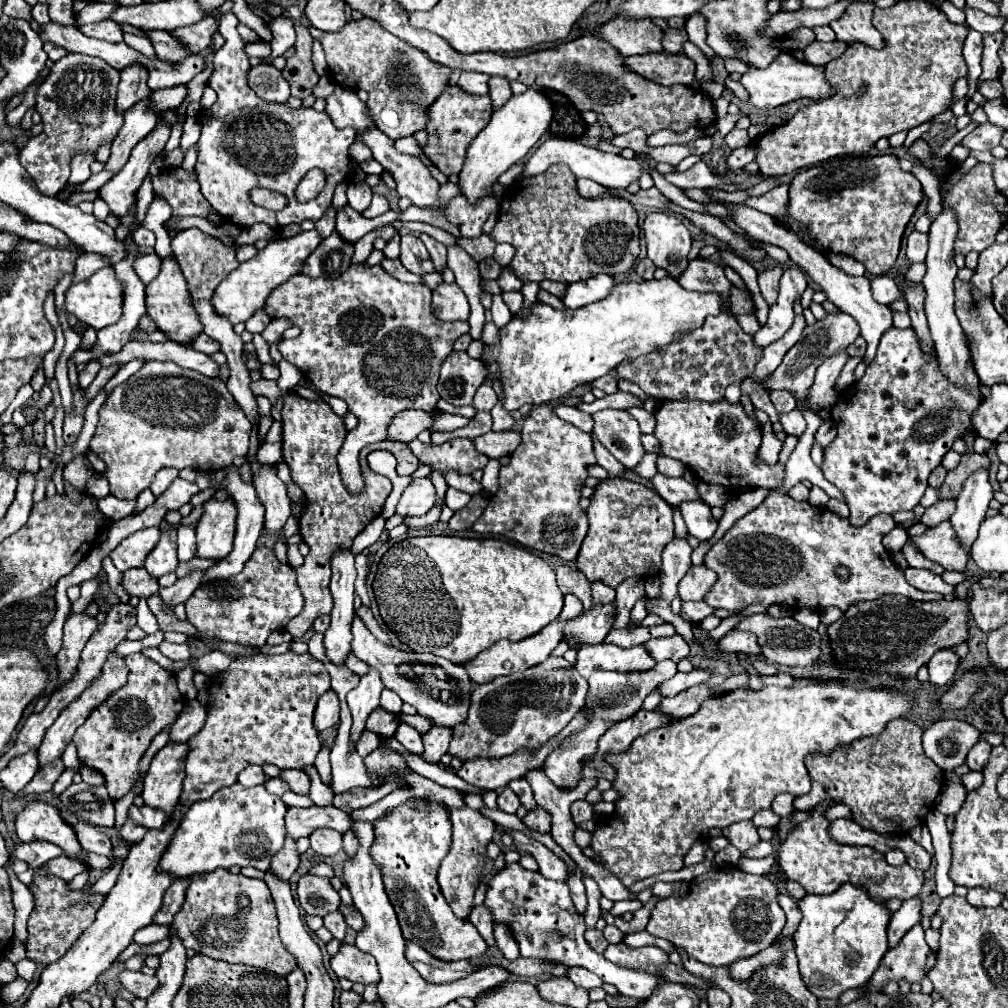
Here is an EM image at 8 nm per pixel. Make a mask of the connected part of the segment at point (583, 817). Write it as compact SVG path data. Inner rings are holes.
M578 800L570 806L570 814L576 820L576 824L588 832L596 830L596 820L594 820L594 808L586 800Z

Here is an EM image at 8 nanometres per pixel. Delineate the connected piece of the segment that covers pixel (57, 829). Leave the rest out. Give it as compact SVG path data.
M30 802L24 806L24 810L16 816L16 834L22 842L32 840L46 840L56 846L60 846L70 858L76 858L86 864L84 858L78 858L76 854L82 854L80 842L74 836L72 826L68 826L60 812L46 804L46 802Z

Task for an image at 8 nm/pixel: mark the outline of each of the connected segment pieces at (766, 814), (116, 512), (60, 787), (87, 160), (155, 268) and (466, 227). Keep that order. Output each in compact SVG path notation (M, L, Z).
M766 808L766 810L762 810L762 812L756 812L754 818L752 818L752 822L756 824L756 828L758 828L758 826L774 828L774 826L780 822L780 818L778 818L770 808Z
M106 496L102 500L98 500L98 510L102 510L102 514L110 520L110 522L118 522L126 516L132 514L136 502L134 500L118 500L114 496Z
M66 768L66 770L62 772L62 776L58 778L58 782L54 784L52 792L54 792L54 794L62 794L62 792L72 784L72 776L74 776L74 772L76 772L74 768Z
M78 152L72 162L70 162L70 168L72 168L72 174L70 174L70 184L82 184L90 178L90 164L94 162L94 156L90 152Z
M142 254L134 260L132 268L144 284L150 284L160 272L160 256L158 254Z
M456 196L446 206L448 220L460 228L464 238L478 238L482 234L482 224L488 220L490 214L498 212L498 200L484 200L484 204L468 204L462 196Z

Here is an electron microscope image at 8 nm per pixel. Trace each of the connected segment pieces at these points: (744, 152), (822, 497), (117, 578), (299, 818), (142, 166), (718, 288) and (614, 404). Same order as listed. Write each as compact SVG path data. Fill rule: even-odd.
M750 144L750 146L744 146L744 148L736 148L728 154L726 162L728 162L728 170L734 172L738 168L744 168L746 164L750 164L752 160L756 158L756 148Z
M814 486L814 488L810 490L810 498L808 498L808 502L810 502L812 506L818 506L818 508L824 508L828 500L830 500L830 498L828 498L828 494L826 494L826 492L822 490L822 488Z
M109 556L103 559L102 567L107 574L109 587L119 596L121 603L128 603L130 595L121 586L123 573L113 565Z
M288 808L286 834L294 840L310 836L318 828L334 828L346 832L350 826L350 814L338 808Z
M158 120L152 134L148 134L144 140L140 140L134 146L126 166L100 188L100 198L108 204L110 212L118 220L130 214L132 206L136 204L136 192L142 186L144 178L148 176L152 160L162 150L162 146L166 146L168 138L170 138L170 126Z
M694 258L688 264L688 270L678 280L686 290L706 290L706 292L730 292L732 284L724 276L722 266L706 258Z
M616 392L616 394L612 394L612 396L606 396L606 398L602 398L602 400L596 400L596 402L592 402L592 404L582 402L582 404L578 404L576 408L582 410L582 412L588 412L588 414L594 414L594 412L604 410L604 408L628 410L628 408L632 408L632 406L642 406L642 402L640 402L636 396L632 396L632 394Z

